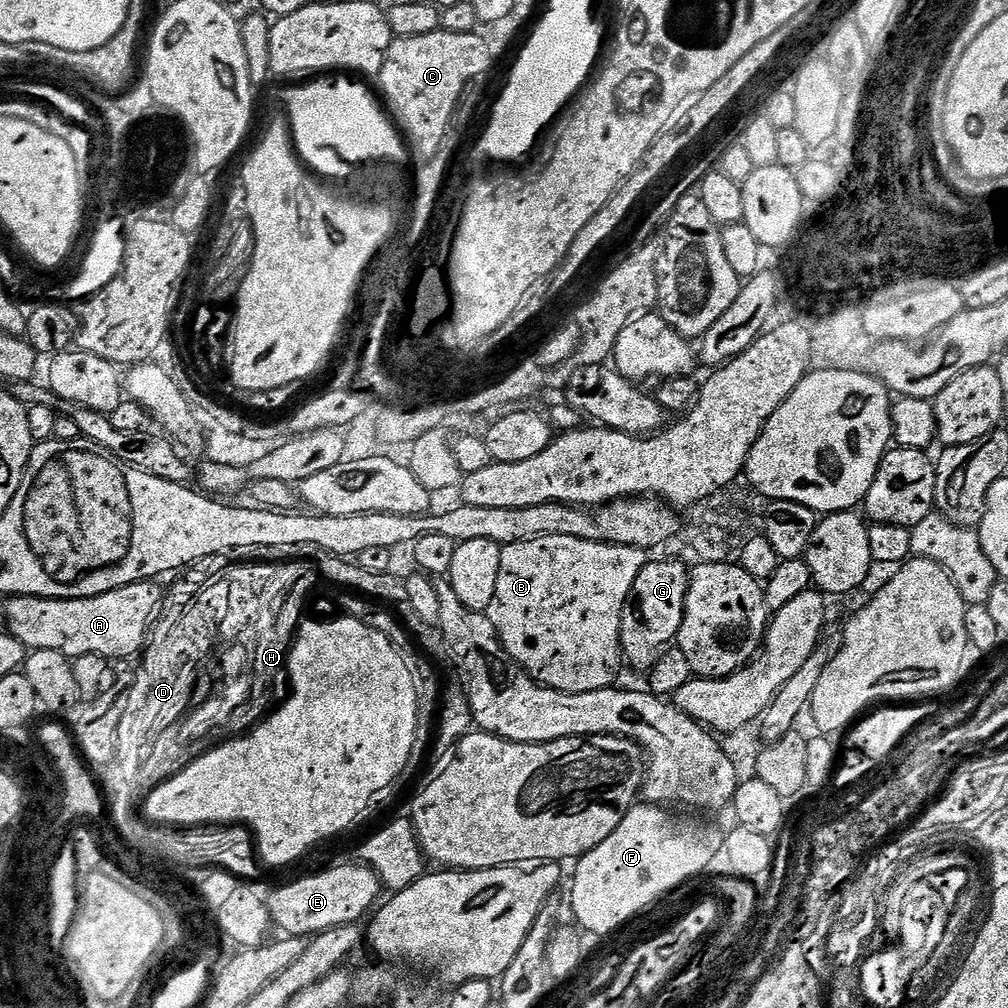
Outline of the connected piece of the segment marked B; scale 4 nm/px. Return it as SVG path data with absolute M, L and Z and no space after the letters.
M547 536L534 538L530 542L514 542L502 547L502 566L498 566L498 586L494 586L494 602L490 602L487 614L494 622L494 630L500 639L500 645L508 652L513 664L520 665L532 679L548 688L559 692L582 694L590 690L602 690L613 687L617 683L616 671L622 668L620 650L620 627L622 626L622 610L628 601L630 590L634 586L634 578L642 574L642 570L650 563L650 556L645 549L621 544L599 544L593 540L582 538L566 538L565 536Z

